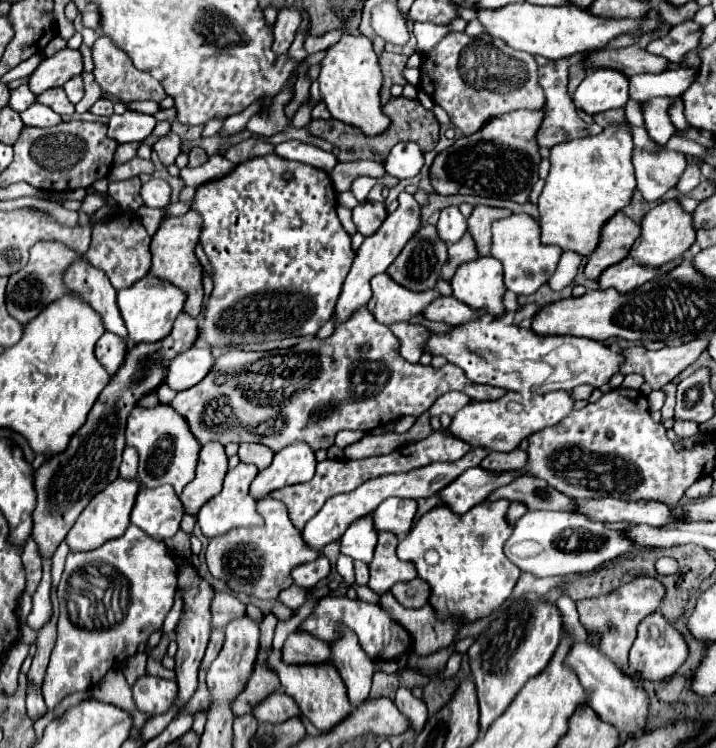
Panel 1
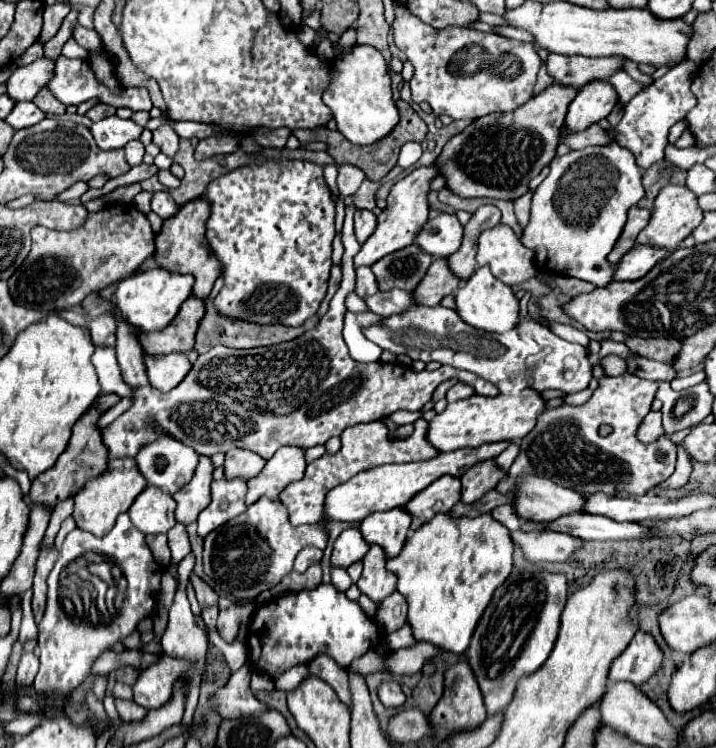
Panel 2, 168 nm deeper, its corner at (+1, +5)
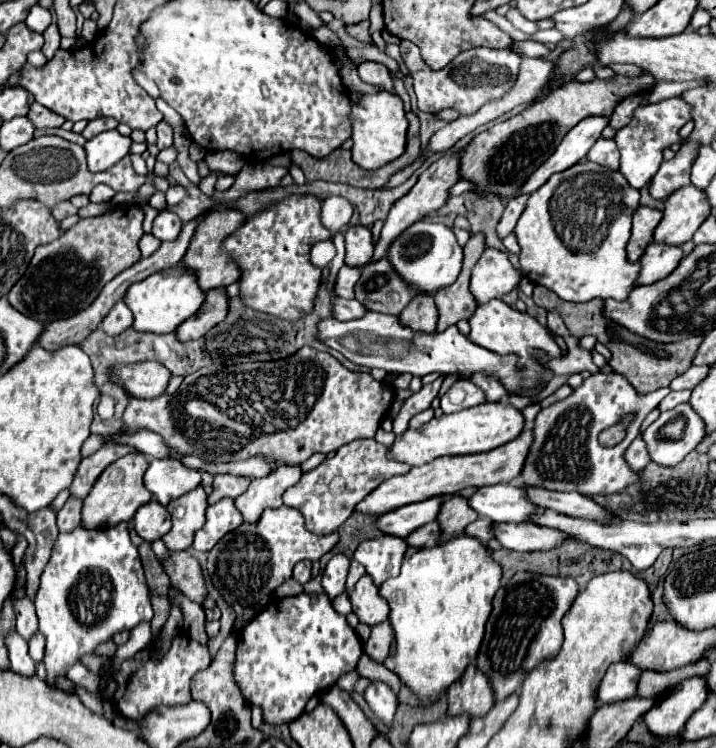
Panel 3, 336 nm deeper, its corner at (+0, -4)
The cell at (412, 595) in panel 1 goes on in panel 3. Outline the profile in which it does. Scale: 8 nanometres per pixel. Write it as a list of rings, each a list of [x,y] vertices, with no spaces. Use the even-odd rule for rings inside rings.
[[[390,620],[380,622],[378,626],[372,628],[370,638],[364,642],[364,652],[368,656],[372,656],[376,662],[384,662],[392,642],[394,642],[394,632],[392,632],[392,626],[390,626]]]

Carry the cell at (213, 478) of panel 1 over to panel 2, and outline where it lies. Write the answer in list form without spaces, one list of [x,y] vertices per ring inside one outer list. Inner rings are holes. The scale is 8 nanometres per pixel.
[[[199,457],[197,473],[193,479],[181,487],[177,493],[173,493],[173,499],[177,501],[175,519],[181,525],[189,525],[197,521],[199,513],[209,505],[209,487],[211,487],[211,473],[213,463],[209,457]]]

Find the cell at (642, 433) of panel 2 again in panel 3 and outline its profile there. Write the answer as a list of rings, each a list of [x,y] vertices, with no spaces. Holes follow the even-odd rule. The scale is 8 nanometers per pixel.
[[[642,432],[636,436],[636,440],[626,450],[626,460],[632,470],[640,472],[650,464],[650,454],[646,454],[646,442],[642,442]]]

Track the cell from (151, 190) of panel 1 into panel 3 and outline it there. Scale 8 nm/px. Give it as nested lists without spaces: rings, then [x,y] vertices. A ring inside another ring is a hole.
[[[162,210],[156,220],[154,220],[154,226],[152,226],[152,234],[158,238],[158,240],[174,240],[178,236],[182,228],[182,220],[170,212],[170,210]]]

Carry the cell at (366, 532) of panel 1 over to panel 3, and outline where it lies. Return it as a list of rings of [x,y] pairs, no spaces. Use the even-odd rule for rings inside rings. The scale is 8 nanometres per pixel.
[[[338,552],[326,564],[324,576],[322,576],[322,586],[330,598],[336,598],[338,594],[342,594],[346,590],[346,574],[350,570],[350,562],[352,562],[352,558],[348,554]]]

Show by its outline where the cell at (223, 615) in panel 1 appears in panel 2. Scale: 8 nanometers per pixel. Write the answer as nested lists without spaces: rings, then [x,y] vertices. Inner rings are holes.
[[[191,573],[189,581],[191,581],[191,585],[193,585],[195,597],[197,597],[197,601],[199,601],[199,605],[201,605],[201,607],[217,605],[217,593],[215,593],[215,591],[205,583],[205,581],[201,581],[195,573]]]

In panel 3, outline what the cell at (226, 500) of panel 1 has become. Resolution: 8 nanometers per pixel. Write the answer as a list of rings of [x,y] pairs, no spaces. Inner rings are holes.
[[[222,498],[216,504],[208,506],[206,510],[206,524],[194,534],[194,548],[200,552],[206,552],[216,546],[216,542],[238,528],[244,522],[242,514],[238,514],[238,508],[234,506],[232,498]]]

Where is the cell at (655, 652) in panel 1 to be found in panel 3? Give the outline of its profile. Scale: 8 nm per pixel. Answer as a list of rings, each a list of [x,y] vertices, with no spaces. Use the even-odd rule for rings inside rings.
[[[622,660],[612,664],[600,682],[598,702],[610,704],[610,702],[622,702],[626,698],[636,696],[640,674],[642,674],[642,668],[632,666],[632,662]]]

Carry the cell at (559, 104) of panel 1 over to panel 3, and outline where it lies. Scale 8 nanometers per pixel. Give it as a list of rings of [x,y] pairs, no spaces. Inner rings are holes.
[[[598,138],[596,144],[590,148],[590,152],[586,154],[586,160],[592,160],[592,162],[596,162],[600,166],[610,168],[610,170],[618,170],[620,154],[618,154],[616,142],[608,140],[608,138]]]

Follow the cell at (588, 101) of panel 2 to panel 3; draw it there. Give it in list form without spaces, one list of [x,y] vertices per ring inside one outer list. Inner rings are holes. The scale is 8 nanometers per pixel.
[[[602,116],[584,118],[582,122],[578,122],[578,126],[574,126],[564,136],[556,152],[526,180],[520,194],[538,190],[554,172],[562,172],[574,166],[578,160],[582,160],[588,154],[588,150],[594,146],[594,142],[602,136],[602,130],[608,126],[608,122],[610,118],[602,118]]]

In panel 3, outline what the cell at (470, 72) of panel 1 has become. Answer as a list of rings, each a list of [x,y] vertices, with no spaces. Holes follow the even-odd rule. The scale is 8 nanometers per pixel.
[[[408,40],[400,42],[400,52],[402,60],[408,66],[414,86],[416,86],[416,98],[418,98],[418,108],[422,112],[436,114],[444,108],[454,108],[462,116],[478,112],[486,102],[504,98],[504,94],[514,86],[522,56],[514,50],[492,50],[492,48],[470,48],[460,52],[446,68],[442,70],[430,70],[426,62],[420,56],[418,46],[414,46]]]

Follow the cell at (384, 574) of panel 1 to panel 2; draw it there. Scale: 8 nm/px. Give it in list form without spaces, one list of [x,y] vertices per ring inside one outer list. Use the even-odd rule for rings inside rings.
[[[371,545],[367,555],[363,557],[363,575],[355,583],[359,587],[359,591],[363,595],[367,595],[373,603],[383,601],[385,597],[389,597],[389,593],[395,591],[397,577],[393,577],[385,569],[385,563],[387,563],[385,553],[381,553],[381,549],[377,549],[377,545]]]

